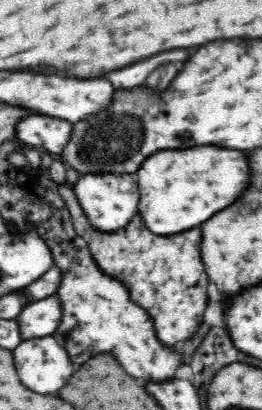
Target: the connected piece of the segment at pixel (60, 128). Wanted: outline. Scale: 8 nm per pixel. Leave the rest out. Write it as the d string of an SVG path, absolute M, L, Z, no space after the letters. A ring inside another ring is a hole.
M34 113L18 123L16 134L24 143L42 147L49 154L62 154L72 139L73 123Z

